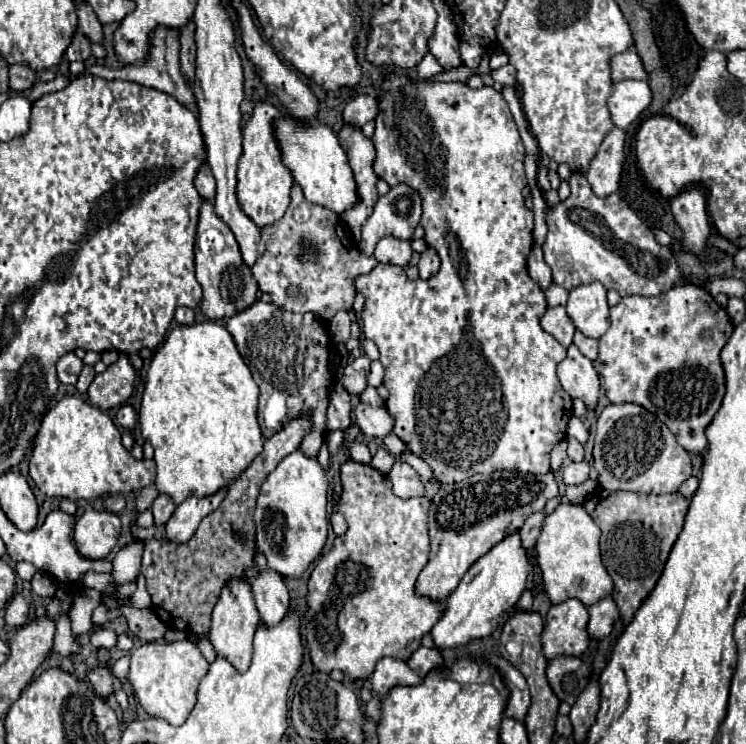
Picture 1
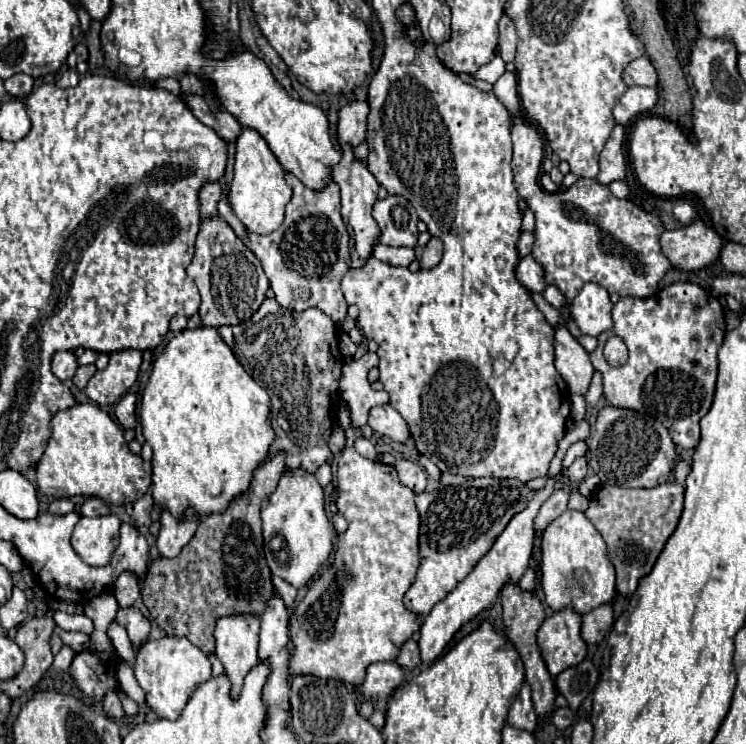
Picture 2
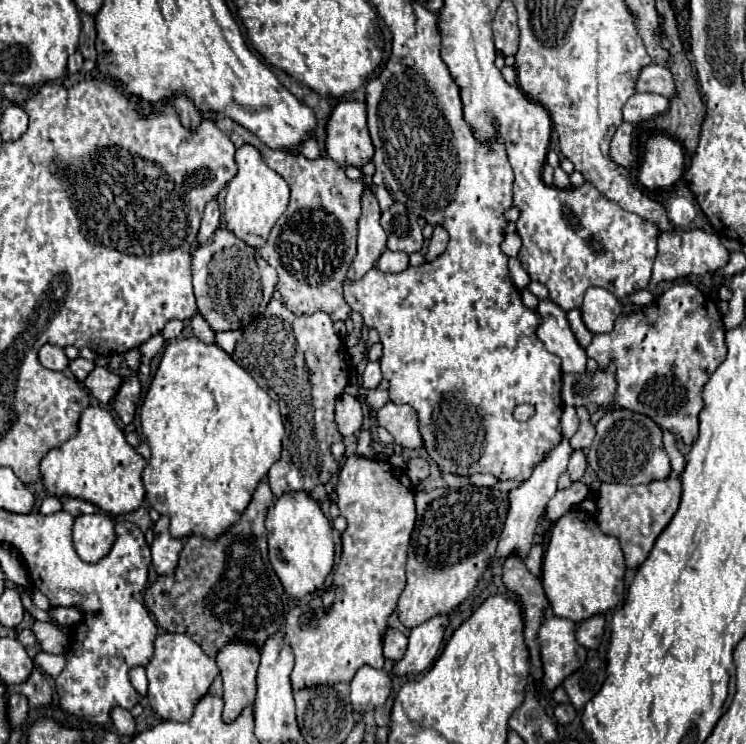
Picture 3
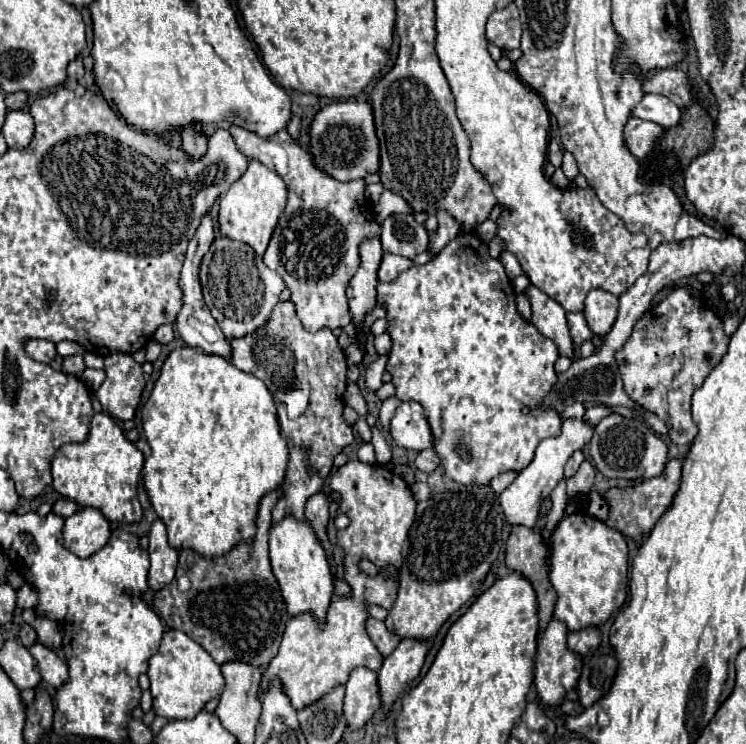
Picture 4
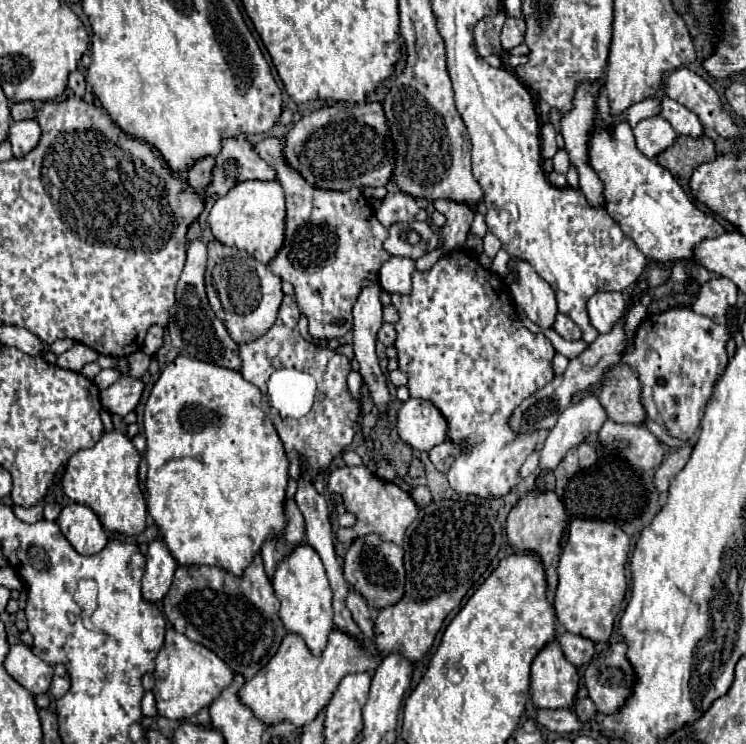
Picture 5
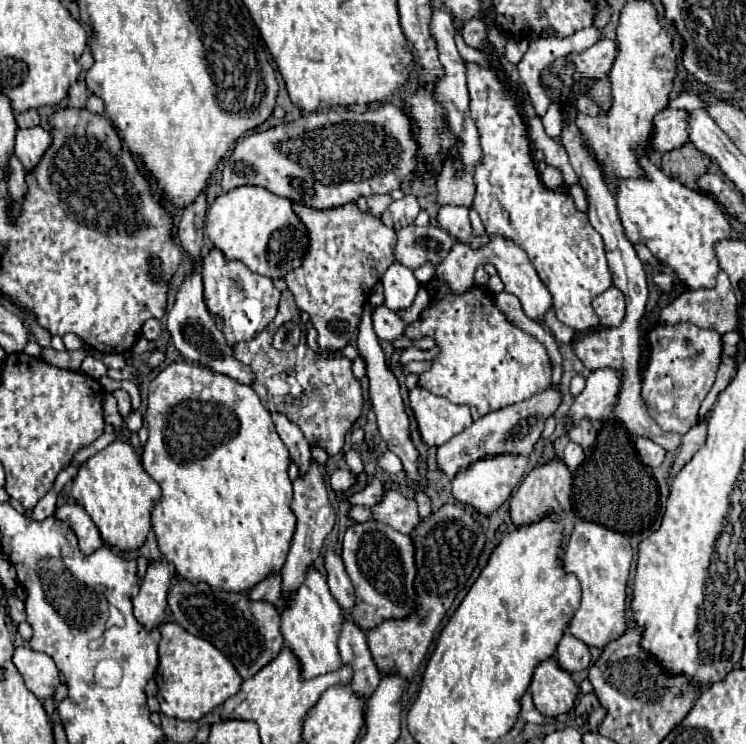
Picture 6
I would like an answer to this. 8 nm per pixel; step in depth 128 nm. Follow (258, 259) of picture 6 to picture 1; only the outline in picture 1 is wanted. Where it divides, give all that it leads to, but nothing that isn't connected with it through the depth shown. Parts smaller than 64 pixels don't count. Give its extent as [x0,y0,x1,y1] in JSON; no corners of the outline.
[236,102,292,226]

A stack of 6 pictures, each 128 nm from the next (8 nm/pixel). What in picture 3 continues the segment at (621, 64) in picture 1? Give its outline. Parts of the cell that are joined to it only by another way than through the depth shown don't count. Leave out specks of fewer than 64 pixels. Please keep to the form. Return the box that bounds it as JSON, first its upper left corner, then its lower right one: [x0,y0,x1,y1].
[636,64,676,98]

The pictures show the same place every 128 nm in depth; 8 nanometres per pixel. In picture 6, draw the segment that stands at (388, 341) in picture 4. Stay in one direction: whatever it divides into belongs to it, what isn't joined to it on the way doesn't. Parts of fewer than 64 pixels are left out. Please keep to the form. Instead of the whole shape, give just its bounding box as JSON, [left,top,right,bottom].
[372,306,406,340]

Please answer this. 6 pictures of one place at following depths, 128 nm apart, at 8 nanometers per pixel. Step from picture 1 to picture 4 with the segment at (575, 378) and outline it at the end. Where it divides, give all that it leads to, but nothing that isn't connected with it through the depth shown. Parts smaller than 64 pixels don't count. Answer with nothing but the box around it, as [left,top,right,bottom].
[524,286,574,358]

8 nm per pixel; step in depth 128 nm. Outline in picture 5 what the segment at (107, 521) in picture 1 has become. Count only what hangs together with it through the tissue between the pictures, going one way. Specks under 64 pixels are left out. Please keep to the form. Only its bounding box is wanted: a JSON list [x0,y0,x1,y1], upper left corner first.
[56,504,108,554]

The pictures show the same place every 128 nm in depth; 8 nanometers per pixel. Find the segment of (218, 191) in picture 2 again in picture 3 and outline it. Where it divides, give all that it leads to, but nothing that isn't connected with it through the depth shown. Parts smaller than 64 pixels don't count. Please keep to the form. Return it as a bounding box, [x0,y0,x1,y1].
[198,200,220,246]

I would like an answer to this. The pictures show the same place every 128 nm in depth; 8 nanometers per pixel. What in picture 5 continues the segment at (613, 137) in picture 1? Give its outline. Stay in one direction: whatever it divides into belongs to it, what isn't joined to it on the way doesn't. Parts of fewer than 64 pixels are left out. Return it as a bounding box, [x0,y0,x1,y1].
[634,116,678,158]

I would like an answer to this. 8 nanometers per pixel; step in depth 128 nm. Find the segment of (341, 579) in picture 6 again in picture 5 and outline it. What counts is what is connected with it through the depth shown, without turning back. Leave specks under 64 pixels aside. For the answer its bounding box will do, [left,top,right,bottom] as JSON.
[346,588,374,640]

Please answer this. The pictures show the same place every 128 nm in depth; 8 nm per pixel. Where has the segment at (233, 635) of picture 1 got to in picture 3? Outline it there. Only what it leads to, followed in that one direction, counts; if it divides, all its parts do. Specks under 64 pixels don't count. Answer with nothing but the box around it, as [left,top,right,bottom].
[216,640,260,724]

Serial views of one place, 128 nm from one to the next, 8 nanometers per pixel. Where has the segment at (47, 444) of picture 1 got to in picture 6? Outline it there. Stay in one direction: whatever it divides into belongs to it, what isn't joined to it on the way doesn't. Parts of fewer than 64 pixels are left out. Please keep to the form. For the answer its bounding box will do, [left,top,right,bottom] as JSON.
[72,440,160,550]

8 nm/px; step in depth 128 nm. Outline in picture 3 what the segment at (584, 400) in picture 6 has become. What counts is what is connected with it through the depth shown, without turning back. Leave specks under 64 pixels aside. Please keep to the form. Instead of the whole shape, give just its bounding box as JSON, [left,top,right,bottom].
[496,438,574,558]

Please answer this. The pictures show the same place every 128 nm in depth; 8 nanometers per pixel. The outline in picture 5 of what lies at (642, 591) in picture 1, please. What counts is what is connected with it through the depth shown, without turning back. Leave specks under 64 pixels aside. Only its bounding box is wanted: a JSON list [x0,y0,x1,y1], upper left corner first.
[654,446,694,492]

